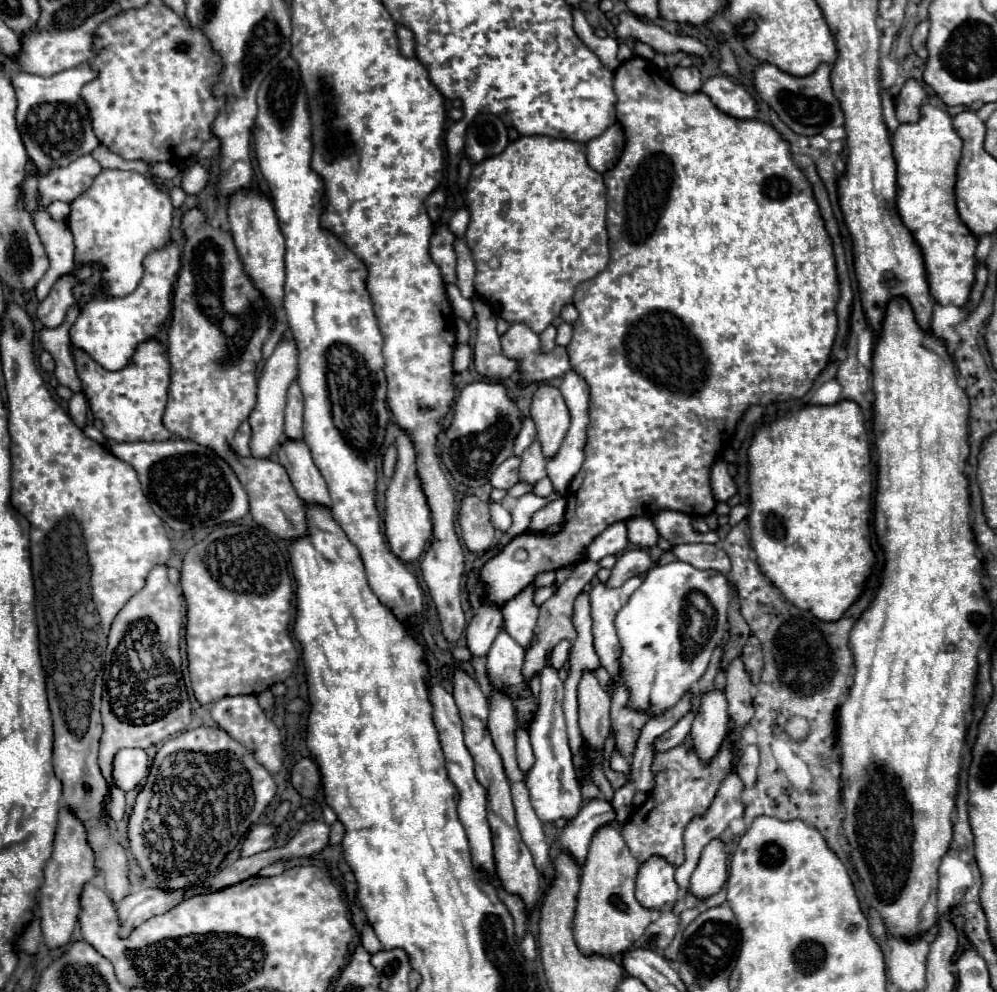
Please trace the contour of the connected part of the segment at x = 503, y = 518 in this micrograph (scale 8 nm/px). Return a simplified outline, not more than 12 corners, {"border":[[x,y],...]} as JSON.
{"border":[[491,503],[491,523],[499,531],[511,525],[511,513]]}

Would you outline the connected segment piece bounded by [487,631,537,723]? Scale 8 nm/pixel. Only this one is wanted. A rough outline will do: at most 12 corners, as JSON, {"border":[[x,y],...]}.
{"border":[[505,631],[487,653],[493,687],[515,699],[519,723],[537,703],[523,681],[525,649]]}

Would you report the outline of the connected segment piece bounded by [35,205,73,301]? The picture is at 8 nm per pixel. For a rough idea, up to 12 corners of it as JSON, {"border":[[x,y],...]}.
{"border":[[37,205],[35,227],[51,267],[37,283],[43,301],[59,275],[73,269],[73,235]]}

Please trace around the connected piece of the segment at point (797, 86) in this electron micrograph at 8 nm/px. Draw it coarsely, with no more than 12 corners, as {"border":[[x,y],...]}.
{"border":[[831,65],[793,77],[753,71],[761,99],[799,135],[841,127]]}

